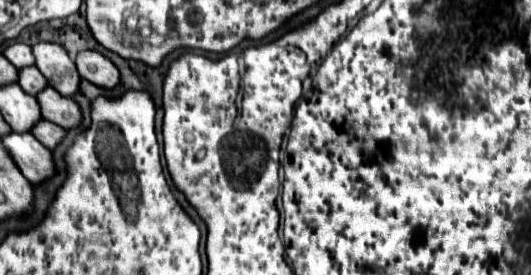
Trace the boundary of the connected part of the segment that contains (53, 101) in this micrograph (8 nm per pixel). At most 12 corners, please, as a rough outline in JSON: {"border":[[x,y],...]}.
{"border":[[49,86],[37,94],[45,120],[65,130],[81,126],[73,98]]}

